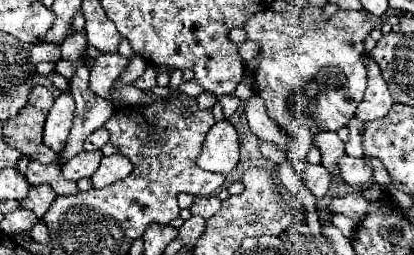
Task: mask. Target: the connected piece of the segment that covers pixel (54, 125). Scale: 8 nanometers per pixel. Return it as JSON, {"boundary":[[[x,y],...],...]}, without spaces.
{"boundary":[[[63,92],[55,100],[55,104],[53,104],[53,108],[49,110],[49,116],[47,116],[45,136],[43,136],[45,146],[53,148],[55,152],[61,152],[65,148],[65,140],[69,136],[73,114],[75,114],[73,96],[69,92]]]}

